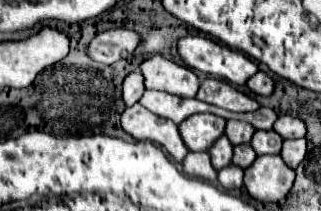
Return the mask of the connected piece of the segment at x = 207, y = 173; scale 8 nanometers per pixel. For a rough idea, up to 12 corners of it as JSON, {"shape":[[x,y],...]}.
{"shape":[[188,152],[184,174],[216,182],[208,152]]}

